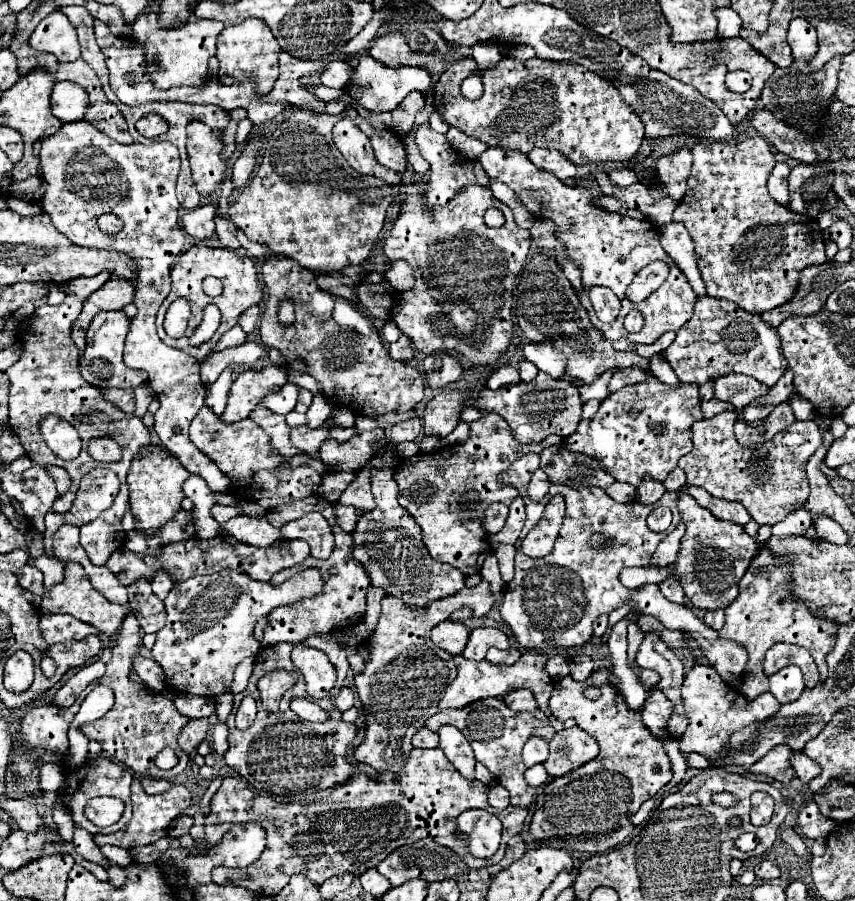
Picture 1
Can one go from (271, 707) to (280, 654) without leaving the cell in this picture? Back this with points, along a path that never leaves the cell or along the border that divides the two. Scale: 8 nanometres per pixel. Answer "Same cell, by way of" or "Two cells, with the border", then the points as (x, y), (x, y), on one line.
Two cells, with the border (259, 700), (260, 694), (257, 690), (256, 685), (264, 675), (267, 675), (268, 673), (277, 670), (286, 670), (298, 673)

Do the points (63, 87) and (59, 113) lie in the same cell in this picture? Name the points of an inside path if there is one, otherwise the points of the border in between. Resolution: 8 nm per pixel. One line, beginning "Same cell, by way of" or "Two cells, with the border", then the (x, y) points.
Same cell, by way of (60, 112)

